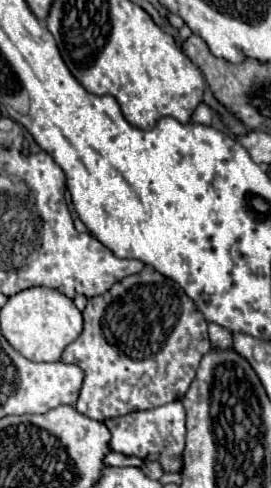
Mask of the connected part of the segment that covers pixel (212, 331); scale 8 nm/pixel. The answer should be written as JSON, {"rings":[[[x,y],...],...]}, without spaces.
{"rings":[[[209,324],[209,338],[211,338],[211,346],[215,350],[231,350],[233,348],[231,332],[227,332],[225,328],[221,328],[217,324]]]}

